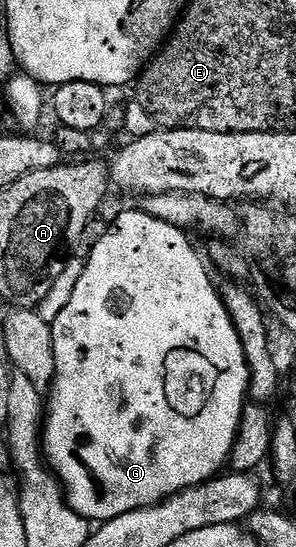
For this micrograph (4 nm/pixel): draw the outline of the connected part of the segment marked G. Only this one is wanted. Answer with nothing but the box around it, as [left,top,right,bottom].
[42,212,248,523]

